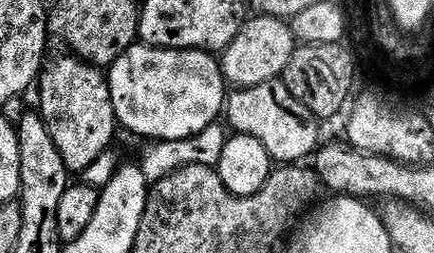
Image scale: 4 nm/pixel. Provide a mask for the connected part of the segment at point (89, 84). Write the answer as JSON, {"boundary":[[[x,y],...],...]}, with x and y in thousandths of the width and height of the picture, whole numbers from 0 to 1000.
{"boundary":[[[184,225],[166,229],[115,245],[92,300],[90,439],[161,680],[189,684],[233,605],[263,577],[260,530],[274,518],[274,490],[244,285]]]}

